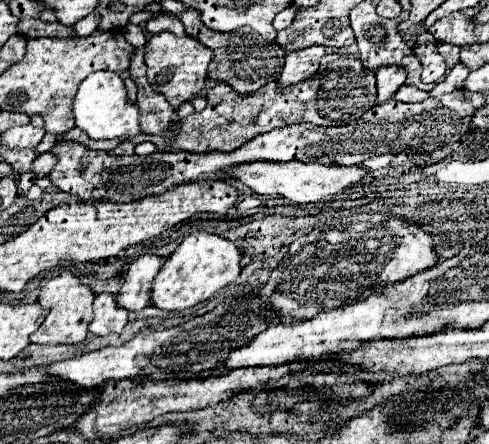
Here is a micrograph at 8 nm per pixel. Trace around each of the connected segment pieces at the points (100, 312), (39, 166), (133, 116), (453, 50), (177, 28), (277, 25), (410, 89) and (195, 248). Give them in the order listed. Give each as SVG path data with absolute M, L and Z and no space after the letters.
M98 294L94 298L94 320L90 324L90 332L92 334L96 334L96 336L106 336L106 334L112 334L112 332L120 334L126 324L128 324L128 310L118 308L112 294Z
M50 152L40 154L40 156L36 158L36 168L34 168L34 174L36 174L38 178L48 176L48 172L52 170L52 164L56 164L56 156L52 156Z
M94 72L78 88L72 104L74 124L94 140L136 136L140 132L140 112L136 104L126 102L124 80L116 72Z
M438 44L440 54L444 54L446 58L446 66L448 70L452 70L452 66L456 66L460 62L460 48L454 44Z
M170 14L156 16L154 20L150 20L146 24L146 30L150 34L158 34L158 32L172 32L174 36L182 36L184 34L184 26L180 24L180 20L176 16L170 16Z
M288 6L284 12L280 12L276 18L274 18L274 30L284 30L292 24L294 20L294 14L296 14L296 6Z
M405 84L398 89L398 92L396 92L396 96L394 96L394 98L398 98L398 101L406 103L420 102L428 97L428 92L419 90L412 85L407 86Z
M192 232L182 240L182 244L156 274L152 282L152 306L174 312L192 308L194 304L208 300L214 292L234 282L234 278L240 274L240 258L242 254L234 246L234 242L208 232Z

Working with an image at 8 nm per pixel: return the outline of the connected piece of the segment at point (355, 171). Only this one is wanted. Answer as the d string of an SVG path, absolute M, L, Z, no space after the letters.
M248 162L248 164L238 164L222 172L222 176L234 178L242 184L246 184L250 190L256 194L266 194L266 196L284 196L296 204L308 204L308 202L320 202L326 196L338 194L344 188L360 182L368 174L366 168L360 166L322 166L318 162L312 164L268 164L268 162Z

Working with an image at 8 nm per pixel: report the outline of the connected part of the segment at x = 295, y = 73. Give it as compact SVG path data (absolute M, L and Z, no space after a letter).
M308 46L302 50L286 52L286 64L280 74L280 84L296 84L312 76L324 54L326 52L322 46Z

